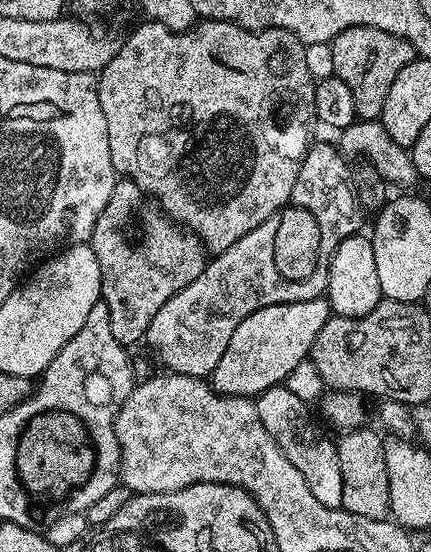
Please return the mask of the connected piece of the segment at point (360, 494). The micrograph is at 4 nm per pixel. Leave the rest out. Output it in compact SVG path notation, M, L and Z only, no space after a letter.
M364 425L353 431L344 431L338 436L335 448L337 461L341 461L342 510L357 517L386 519L391 514L389 505L389 469L385 469L384 436L370 431Z

